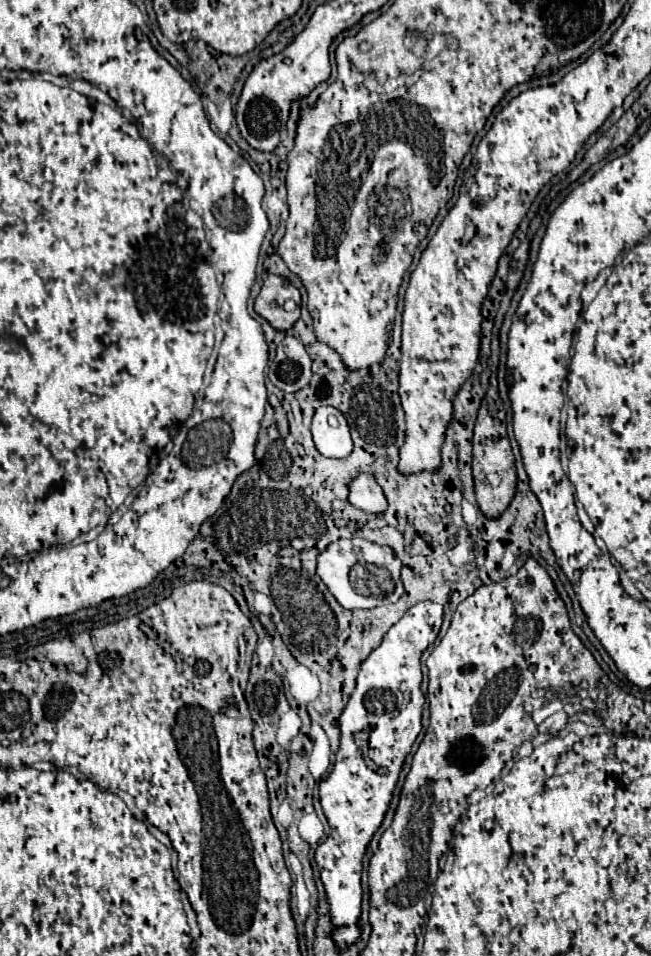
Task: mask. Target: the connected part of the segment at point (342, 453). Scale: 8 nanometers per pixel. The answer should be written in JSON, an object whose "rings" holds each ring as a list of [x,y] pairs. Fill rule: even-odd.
{"rings":[[[319,407],[313,415],[311,425],[315,447],[321,455],[341,459],[347,457],[353,449],[353,441],[349,435],[349,425],[335,407]]]}

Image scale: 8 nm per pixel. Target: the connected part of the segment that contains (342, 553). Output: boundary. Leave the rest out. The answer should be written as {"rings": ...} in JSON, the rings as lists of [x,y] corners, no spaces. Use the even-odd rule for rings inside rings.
{"rings":[[[339,539],[331,543],[317,563],[317,573],[345,609],[373,609],[395,603],[403,595],[401,559],[391,547],[381,547],[365,539]]]}

